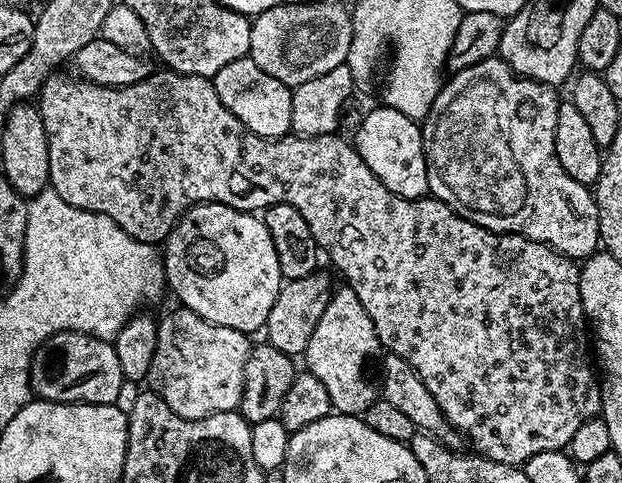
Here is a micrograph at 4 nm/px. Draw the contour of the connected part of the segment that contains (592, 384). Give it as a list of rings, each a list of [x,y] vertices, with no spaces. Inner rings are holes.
[[[157,70],[143,82],[135,82],[126,88],[103,88],[84,78],[72,80],[69,76],[61,75],[50,76],[41,87],[39,107],[43,126],[47,130],[49,183],[57,191],[59,198],[63,198],[63,202],[71,202],[71,206],[79,206],[79,210],[107,214],[107,218],[111,218],[111,222],[119,222],[119,226],[123,226],[123,230],[127,230],[131,238],[154,246],[160,245],[167,239],[169,231],[194,204],[226,204],[235,210],[254,214],[270,208],[273,204],[295,206],[295,210],[303,214],[307,226],[311,226],[311,234],[318,249],[322,253],[329,252],[330,262],[349,279],[346,280],[347,286],[355,290],[359,302],[363,302],[363,310],[367,310],[375,326],[380,347],[386,348],[384,350],[386,353],[403,358],[419,373],[423,386],[431,390],[431,398],[435,398],[449,425],[457,429],[458,433],[466,437],[469,435],[477,447],[474,449],[486,460],[523,466],[540,452],[559,452],[568,449],[575,430],[579,430],[583,422],[594,419],[600,413],[601,385],[594,361],[591,359],[587,317],[585,307],[581,304],[581,269],[578,261],[562,256],[560,252],[553,251],[543,242],[519,236],[515,232],[489,232],[483,226],[452,212],[441,200],[432,198],[408,200],[402,196],[395,196],[391,190],[387,190],[387,186],[383,186],[383,182],[379,182],[379,178],[375,178],[375,174],[371,174],[367,162],[363,162],[356,147],[350,141],[348,144],[341,134],[331,136],[290,134],[276,138],[255,134],[247,130],[247,126],[243,126],[243,122],[239,122],[239,118],[235,118],[235,114],[231,114],[227,106],[223,106],[212,79],[204,76],[184,76],[182,72]]]

